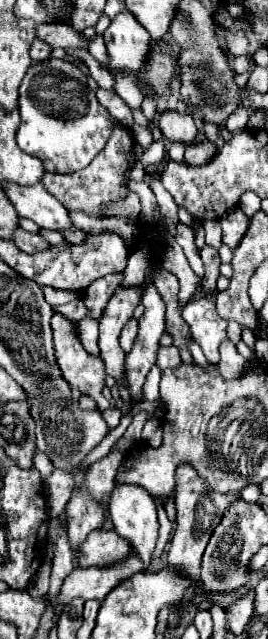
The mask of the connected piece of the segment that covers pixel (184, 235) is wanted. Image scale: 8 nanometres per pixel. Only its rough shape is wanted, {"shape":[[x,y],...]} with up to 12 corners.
{"shape":[[177,225],[175,241],[183,247],[191,269],[201,277],[201,263],[195,231]]}

